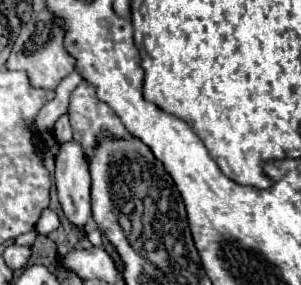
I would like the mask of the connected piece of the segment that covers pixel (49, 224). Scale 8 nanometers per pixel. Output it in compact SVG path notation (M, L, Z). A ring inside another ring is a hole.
M45 209L43 215L41 215L41 219L39 219L39 223L37 223L37 227L35 227L35 231L37 231L39 235L49 235L55 227L59 227L57 215L55 215L51 209Z

